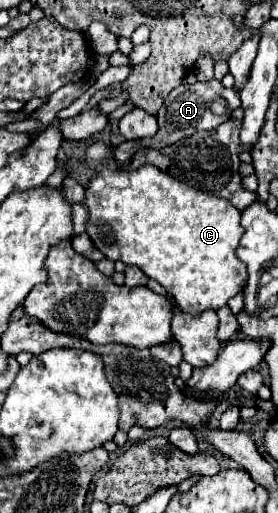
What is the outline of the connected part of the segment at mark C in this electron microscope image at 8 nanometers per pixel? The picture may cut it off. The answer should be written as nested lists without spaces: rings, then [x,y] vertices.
[[[142,165],[136,171],[100,169],[88,183],[86,205],[90,209],[86,233],[94,245],[112,261],[122,259],[126,265],[138,265],[174,297],[184,313],[200,315],[206,309],[220,309],[244,289],[248,269],[236,255],[244,227],[240,225],[240,211],[228,199],[198,191],[152,165]]]

